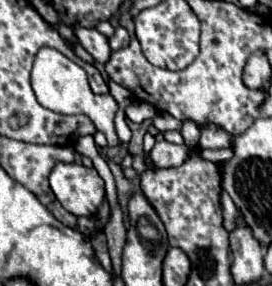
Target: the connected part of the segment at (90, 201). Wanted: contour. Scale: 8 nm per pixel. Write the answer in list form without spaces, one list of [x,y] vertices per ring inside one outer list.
[[[55,163],[49,187],[57,201],[77,217],[93,217],[105,201],[105,183],[99,173],[81,163]]]

